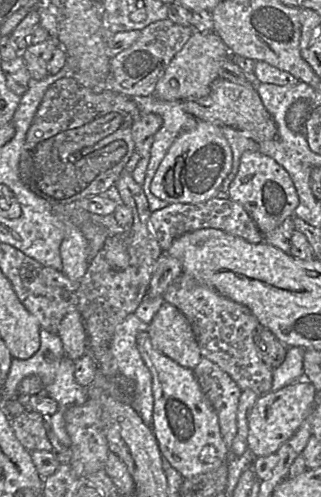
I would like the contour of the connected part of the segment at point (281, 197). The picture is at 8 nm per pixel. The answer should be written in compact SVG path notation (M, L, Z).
M245 151L239 168L228 189L229 199L239 203L248 212L264 235L294 216L299 197L289 173L273 158L256 151Z

